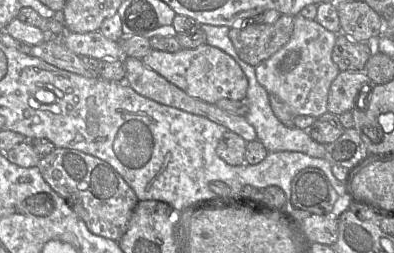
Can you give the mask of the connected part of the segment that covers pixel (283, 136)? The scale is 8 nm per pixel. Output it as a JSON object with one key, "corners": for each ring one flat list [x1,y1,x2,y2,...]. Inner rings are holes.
{"corners":[[238,55,239,65,245,69,246,76,248,78,248,90,246,95,246,101,248,102,248,112,245,118,251,124,257,134,257,140,259,140,268,153,275,153,280,151,292,151,304,153,314,158,325,158,325,145,314,141,307,131,298,129,296,127,289,128,282,124,272,111,269,93,266,89,259,84,256,78,256,70,253,66,242,61]]}

